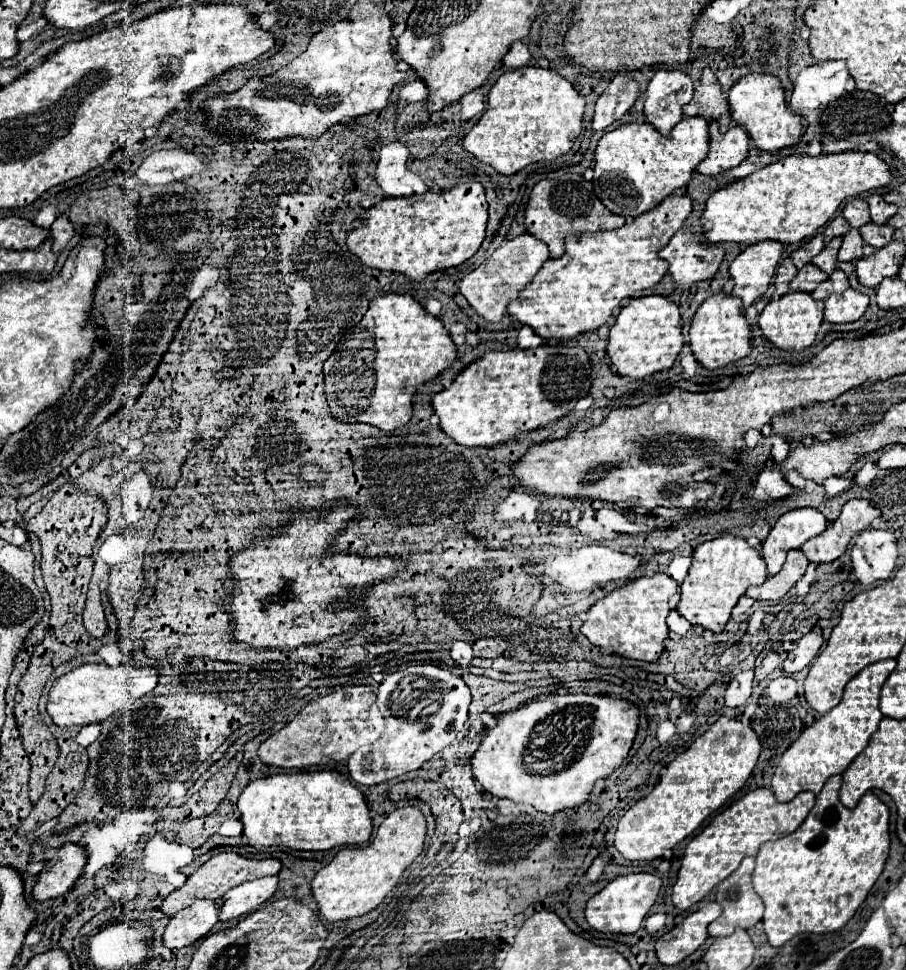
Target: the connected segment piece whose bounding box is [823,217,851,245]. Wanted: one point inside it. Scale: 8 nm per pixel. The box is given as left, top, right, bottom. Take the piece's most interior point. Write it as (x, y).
(838, 227)

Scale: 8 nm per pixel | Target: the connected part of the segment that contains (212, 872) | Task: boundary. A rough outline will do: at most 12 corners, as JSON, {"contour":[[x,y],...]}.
{"contour":[[213,855],[161,905],[173,917],[197,899],[277,875],[277,859]]}

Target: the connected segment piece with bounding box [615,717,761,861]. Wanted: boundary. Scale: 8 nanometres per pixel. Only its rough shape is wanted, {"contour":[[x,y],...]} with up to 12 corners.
{"contour":[[719,717],[621,817],[617,851],[663,857],[759,759],[751,727]]}

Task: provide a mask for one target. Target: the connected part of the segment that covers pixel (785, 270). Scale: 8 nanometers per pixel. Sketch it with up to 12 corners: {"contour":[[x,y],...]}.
{"contour":[[791,259],[779,265],[775,291],[789,293],[789,283],[797,275]]}

